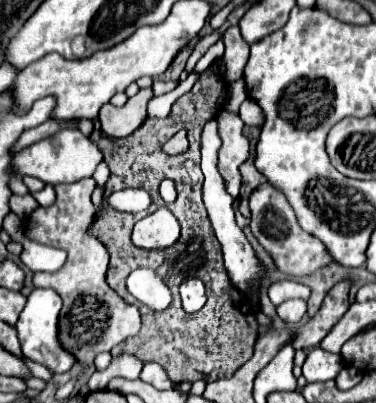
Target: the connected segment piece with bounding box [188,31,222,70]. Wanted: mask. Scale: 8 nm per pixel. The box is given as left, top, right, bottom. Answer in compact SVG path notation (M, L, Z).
M217 31L200 38L200 40L198 40L198 44L196 44L196 48L194 48L194 52L192 52L192 54L190 54L190 58L188 58L188 70L194 70L196 62L198 62L198 60L206 54L210 46L212 46L220 38L222 38L222 35Z

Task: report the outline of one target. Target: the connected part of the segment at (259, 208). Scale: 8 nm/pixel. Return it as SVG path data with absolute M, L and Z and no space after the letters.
M262 184L260 188L256 188L252 192L250 212L252 212L252 222L250 222L252 234L264 246L264 250L272 256L276 268L282 274L308 276L308 274L332 264L334 258L330 256L328 248L316 236L310 236L308 232L304 232L300 228L288 200L284 200L284 196L280 196L280 192L276 192L270 184Z

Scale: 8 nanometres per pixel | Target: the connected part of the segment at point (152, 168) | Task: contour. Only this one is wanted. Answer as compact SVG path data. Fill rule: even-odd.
M206 70L200 76L200 80L192 86L192 90L174 102L168 118L146 118L144 124L126 138L112 140L110 136L104 136L98 130L94 130L90 136L90 140L100 148L100 152L104 154L104 160L110 166L110 178L104 186L104 198L110 196L112 190L144 188L152 196L152 204L146 210L146 214L154 212L160 206L168 206L170 212L180 222L180 228L182 228L180 238L164 250L144 250L132 244L132 238L130 238L132 228L138 222L138 218L142 218L138 214L116 214L108 208L106 214L96 216L88 228L88 234L100 238L110 252L110 270L108 270L106 282L124 300L138 306L142 314L142 330L136 336L124 340L124 344L116 346L112 350L112 356L120 356L124 352L124 354L136 356L144 364L158 362L174 382L196 382L200 378L206 378L208 382L212 382L220 378L230 378L252 356L256 336L260 334L260 326L254 316L256 312L250 308L246 298L240 296L240 290L236 290L230 284L230 278L222 260L222 248L214 236L214 230L206 216L206 208L202 204L204 176L200 170L200 134L202 134L204 122L214 118L222 110L226 92L228 92L226 82L218 74L212 74L210 70ZM180 128L188 130L190 148L184 154L168 156L162 150L162 144L166 142L166 138L172 138ZM164 178L172 178L176 184L178 198L174 204L166 204L158 194L158 186ZM136 268L152 268L158 276L166 280L172 292L172 302L166 310L162 312L152 310L126 290L126 278ZM186 278L200 278L206 286L208 302L200 312L194 312L194 314L184 312L180 302L178 288Z

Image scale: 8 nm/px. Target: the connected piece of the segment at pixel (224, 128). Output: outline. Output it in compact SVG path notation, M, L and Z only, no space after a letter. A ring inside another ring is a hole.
M222 112L218 116L220 122L220 138L222 138L222 148L218 152L218 170L228 182L228 192L238 198L240 192L240 172L238 166L248 160L250 154L250 144L248 138L242 134L242 120L236 114Z

